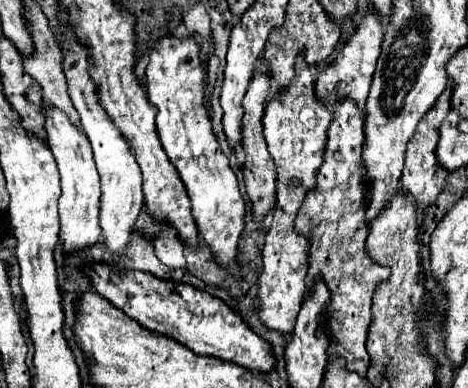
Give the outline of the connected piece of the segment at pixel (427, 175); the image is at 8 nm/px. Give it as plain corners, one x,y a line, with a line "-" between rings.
446,86
446,90
438,96
432,110
422,118
420,126
416,128
416,132
410,138
408,148
406,148
406,162
404,162
404,172
402,172
402,188
404,188
404,192
412,192
412,196
416,198
418,208
422,208
422,210
426,210
436,200
436,196
440,194
440,190
442,190
442,186
446,182
446,176
448,176
448,170
438,164
436,146
438,146
438,138
440,138
438,128
440,128
442,120
446,118
448,110
452,108
450,106
450,96
448,96
450,92
452,92
452,86

